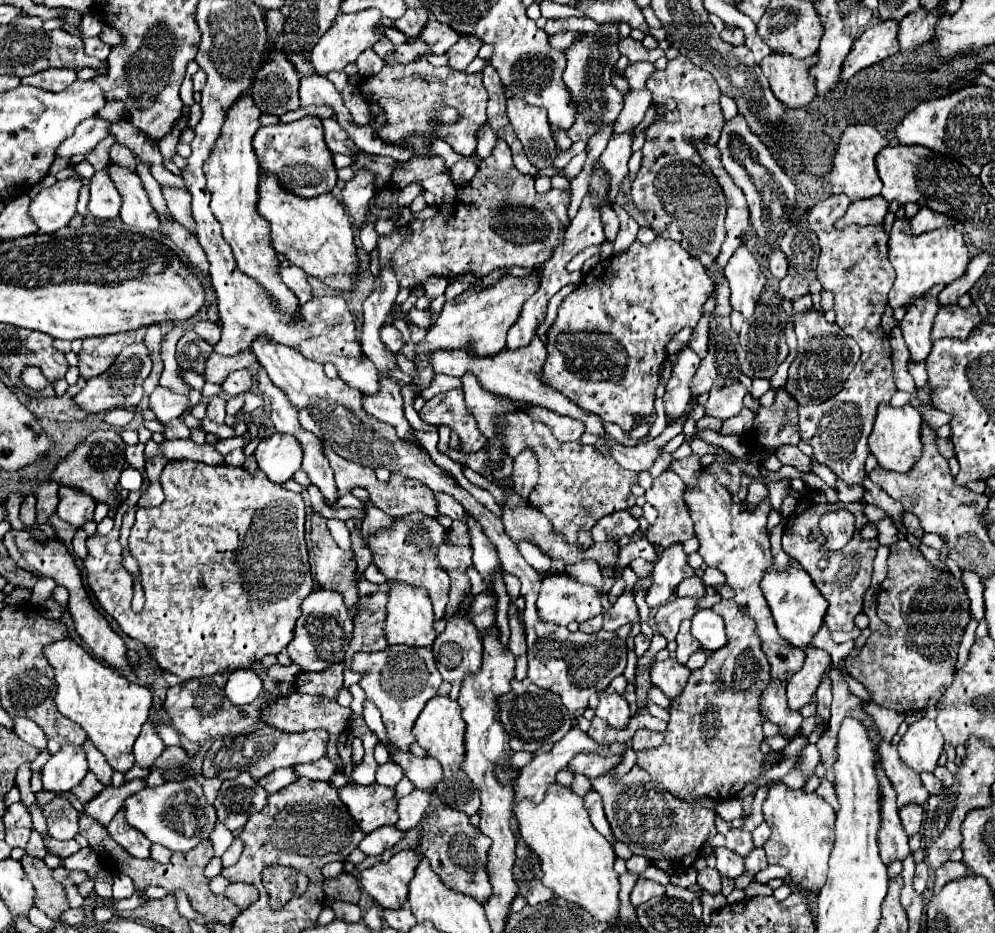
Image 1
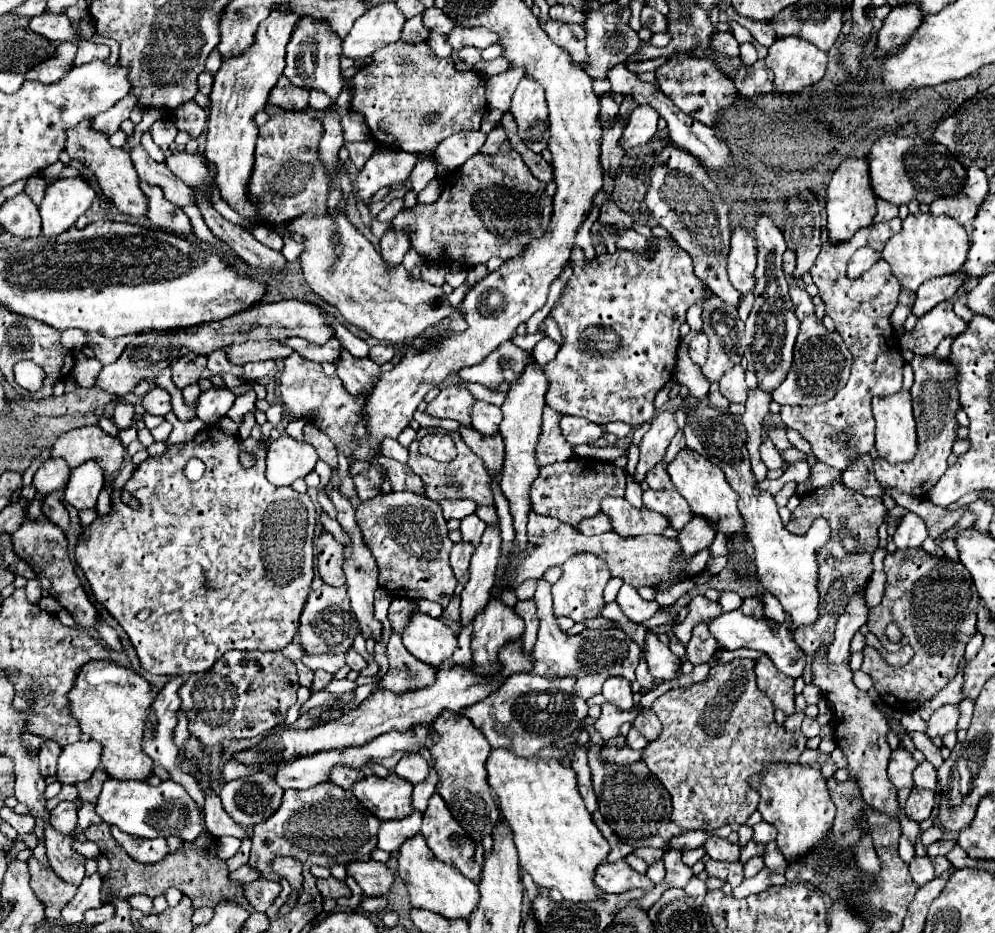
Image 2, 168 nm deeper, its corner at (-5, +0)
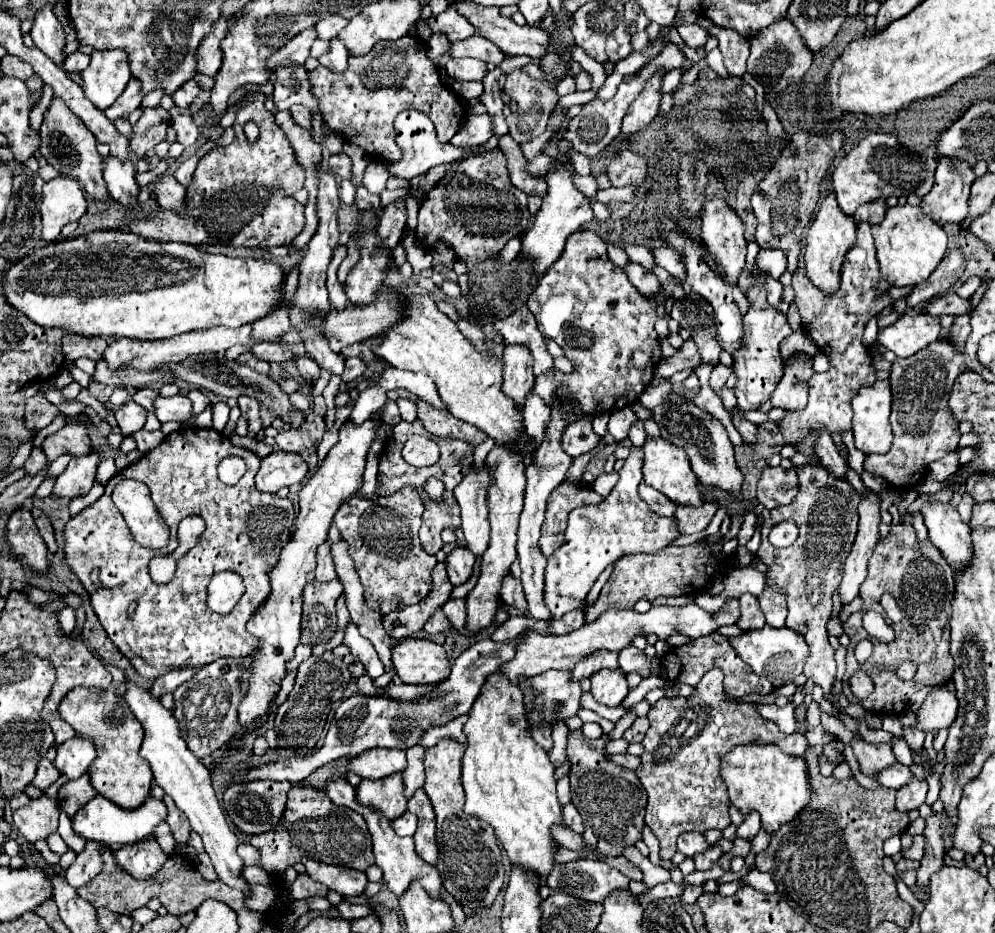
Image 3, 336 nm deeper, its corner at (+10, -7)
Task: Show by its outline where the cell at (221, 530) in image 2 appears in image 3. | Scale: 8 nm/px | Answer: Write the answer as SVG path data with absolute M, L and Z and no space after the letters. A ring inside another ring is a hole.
M181 428L177 432L171 432L157 448L147 452L139 462L117 472L107 482L105 494L67 522L65 560L71 566L71 570L77 574L77 578L83 582L85 590L91 594L93 610L99 616L99 622L105 628L107 636L131 660L133 668L141 676L157 678L167 668L187 668L187 666L201 668L205 664L211 664L217 658L249 656L257 648L257 638L249 636L249 632L245 630L245 624L251 618L253 610L259 608L261 602L267 600L269 590L271 590L267 572L277 564L279 552L281 552L283 544L289 540L291 530L293 530L293 504L291 504L291 500L281 500L281 504L277 506L277 504L273 504L273 494L263 494L255 488L253 476L259 470L259 462L261 462L261 458L255 452L251 452L247 448L233 446L231 440L217 430ZM227 456L239 456L247 464L245 476L233 486L227 486L217 478L217 466ZM125 478L143 480L149 486L155 508L171 530L171 540L169 540L167 548L145 550L143 546L139 546L133 540L121 512L117 510L117 506L111 500L113 486ZM191 514L197 514L205 520L205 532L201 534L199 544L195 548L191 548L177 562L177 572L175 572L175 578L171 582L167 582L167 584L153 582L149 576L149 568L147 568L149 560L157 554L171 554L177 548L177 524L181 522L181 518L191 516ZM223 570L239 570L241 578L245 580L245 588L247 588L245 594L241 596L241 600L237 602L235 610L227 616L211 612L205 604L207 584L209 584L211 576L215 572L223 572ZM131 602L137 602L133 616L129 616L129 610L127 610Z

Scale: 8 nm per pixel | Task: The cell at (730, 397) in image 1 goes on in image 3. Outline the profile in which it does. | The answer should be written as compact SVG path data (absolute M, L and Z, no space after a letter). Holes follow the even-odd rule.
M717 364L717 366L713 368L713 372L711 372L711 380L709 380L709 386L711 386L715 392L719 392L719 390L725 386L727 378L731 376L731 372L733 372L733 368L731 368L731 366L723 366L723 364Z

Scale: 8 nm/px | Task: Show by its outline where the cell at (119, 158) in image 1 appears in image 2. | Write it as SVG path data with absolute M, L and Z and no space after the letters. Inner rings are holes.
M132 95L124 97L122 101L118 101L118 103L116 103L112 109L108 109L106 113L96 115L96 117L92 119L92 129L96 129L98 133L104 133L104 135L116 133L116 131L120 129L120 123L130 117L132 107L136 107L136 105L138 105L136 97L132 97Z

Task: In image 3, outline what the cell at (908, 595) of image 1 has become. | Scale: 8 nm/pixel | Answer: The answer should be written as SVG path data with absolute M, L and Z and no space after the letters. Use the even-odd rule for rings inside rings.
M893 524L889 536L887 538L881 538L877 542L877 548L873 550L873 556L869 558L869 574L867 574L867 580L861 584L861 592L859 592L859 596L863 600L863 608L859 612L855 612L853 616L849 616L849 620L847 620L845 628L843 628L845 634L851 638L851 644L847 648L847 670L845 670L845 676L843 676L843 690L841 692L847 696L847 700L851 704L859 702L865 710L881 712L881 714L887 714L887 716L899 716L899 714L905 712L905 704L907 704L907 696L909 694L913 694L915 690L919 690L923 686L929 686L929 684L945 684L945 682L951 680L951 674L953 674L953 658L949 654L949 620L951 620L951 600L953 600L953 594L955 594L953 570L949 568L949 564L945 564L941 552L937 552L937 548L933 544L929 544L929 540L919 540L917 534L915 534L915 528L911 524ZM885 592L889 592L889 594L893 594L897 598L899 606L905 610L905 620L901 624L893 624L891 620L887 620L887 624L895 630L895 640L889 642L889 644L881 644L881 642L873 640L875 650L873 650L871 660L865 662L863 666L859 666L857 660L855 660L855 656L853 656L853 650L855 650L857 640L867 638L867 632L861 626L861 618L863 618L863 614L867 610L877 610L877 612L883 614L883 608L879 604L879 598ZM905 660L911 660L911 662L915 662L919 666L915 678L909 680L909 682L899 680L891 670L885 670L883 672L883 668L879 668L879 666L885 666L885 664L901 664ZM857 668L865 670L871 676L871 680L875 682L875 690L865 700L857 700L849 692L849 682L847 680L853 676L853 672Z

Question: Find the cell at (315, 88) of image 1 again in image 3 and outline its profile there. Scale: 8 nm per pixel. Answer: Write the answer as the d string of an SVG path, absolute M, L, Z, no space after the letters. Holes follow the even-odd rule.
M291 108L293 122L305 130L311 130L311 112L307 108Z

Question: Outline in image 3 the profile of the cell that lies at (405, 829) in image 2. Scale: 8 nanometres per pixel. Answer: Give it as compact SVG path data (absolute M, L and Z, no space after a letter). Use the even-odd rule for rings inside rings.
M409 810L393 820L393 830L397 836L413 836L417 830L417 816L413 816Z

